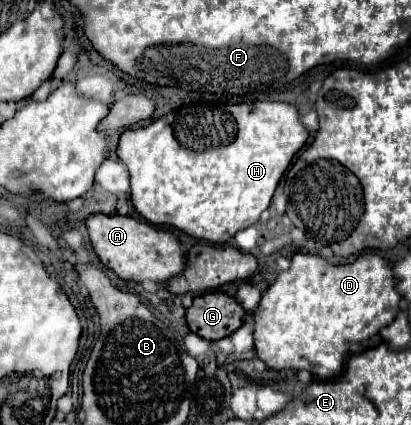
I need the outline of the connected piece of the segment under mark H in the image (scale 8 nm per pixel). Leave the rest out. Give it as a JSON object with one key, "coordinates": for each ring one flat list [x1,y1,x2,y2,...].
{"coordinates":[[253,102,197,106,169,112,149,126,125,130,119,138,117,156,131,176,131,202,147,222,155,226,173,226,211,244,225,244,239,230,259,220,283,172,307,142,307,136,309,132,299,122,299,112,293,104]]}

